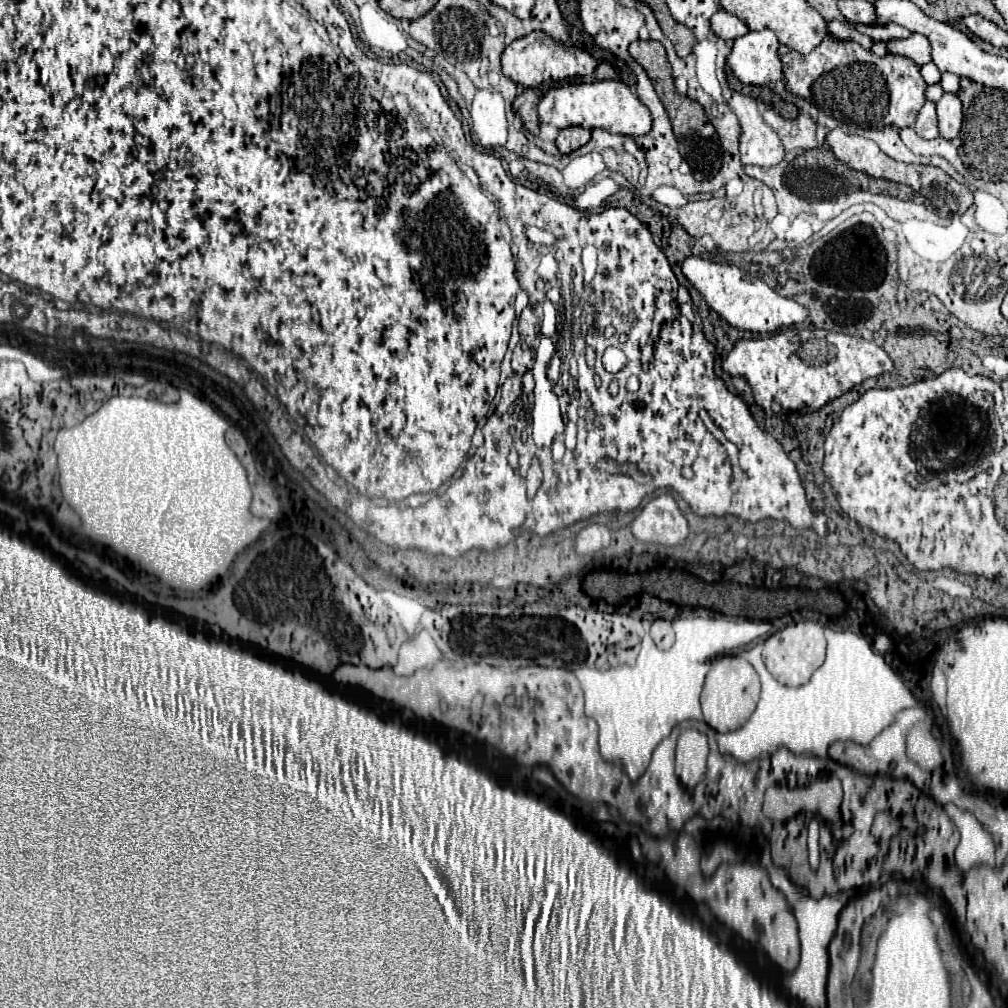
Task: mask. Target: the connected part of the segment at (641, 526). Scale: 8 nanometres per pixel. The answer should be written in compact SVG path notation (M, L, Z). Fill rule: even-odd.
M663 494L645 504L645 508L633 520L631 532L641 542L677 546L687 538L689 528L673 496Z

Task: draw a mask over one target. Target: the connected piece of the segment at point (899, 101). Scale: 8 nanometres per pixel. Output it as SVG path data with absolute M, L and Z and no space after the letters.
M831 34L809 54L799 54L791 48L785 52L785 46L779 46L777 54L783 62L787 92L815 104L843 124L877 128L887 120L887 124L891 122L897 128L909 128L925 102L927 84L921 78L919 66L897 54L879 58L857 42L837 40Z

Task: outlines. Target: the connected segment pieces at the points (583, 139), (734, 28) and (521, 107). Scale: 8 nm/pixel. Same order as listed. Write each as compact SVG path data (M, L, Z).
M569 126L569 128L563 128L559 130L559 136L557 136L557 148L563 152L563 154L571 154L573 150L581 148L583 144L587 144L591 138L591 132L581 128L581 126Z
M717 10L711 18L711 32L723 40L735 40L749 32L749 28L735 16L725 10Z
M527 88L523 94L519 94L513 100L513 112L517 116L521 116L523 126L531 132L531 134L539 134L539 118L537 118L537 100L541 96L541 88Z

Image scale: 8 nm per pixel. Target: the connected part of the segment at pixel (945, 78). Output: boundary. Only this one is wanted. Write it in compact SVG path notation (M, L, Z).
M945 72L943 76L941 76L941 88L945 90L945 92L957 92L959 90L959 78L955 76L955 74L949 74L949 72Z

